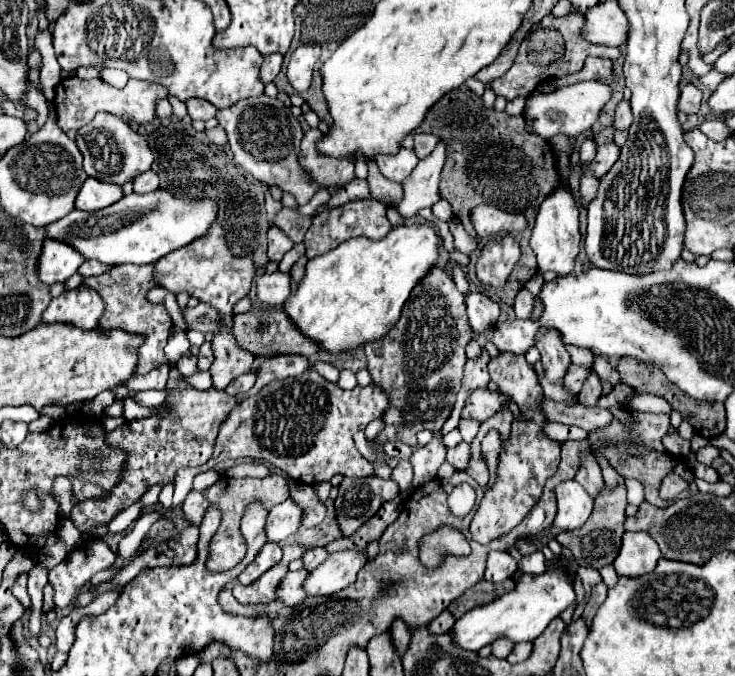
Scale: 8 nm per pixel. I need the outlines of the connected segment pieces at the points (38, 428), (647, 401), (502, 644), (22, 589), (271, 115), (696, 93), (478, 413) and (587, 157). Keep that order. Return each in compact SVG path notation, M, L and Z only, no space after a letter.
M42 416L42 418L38 418L38 420L34 420L28 424L29 432L44 432L50 429L50 426L54 424L54 420L52 418L48 418L48 416Z
M643 393L634 394L633 399L633 409L640 410L640 412L664 412L664 414L670 414L670 404L656 396L656 394Z
M500 638L498 642L492 644L492 654L494 654L496 658L506 658L506 656L512 652L512 648L514 648L514 642L512 642L512 640Z
M26 574L18 576L18 580L14 584L14 596L24 608L30 608L30 598L28 598L28 592L26 592Z
M266 94L258 98L246 98L236 102L232 108L218 110L216 118L228 132L228 144L232 148L236 164L248 170L254 178L292 194L298 206L308 204L318 190L324 190L324 186L312 186L312 182L304 178L304 170L300 170L298 162L300 134L304 132L300 128L300 122L292 116L290 108L284 106L278 98L268 98Z
M686 84L680 90L680 100L678 100L678 110L686 112L686 114L694 114L698 112L702 102L702 90L696 88L694 84Z
M490 388L474 390L462 410L462 418L476 418L478 422L484 422L492 414L496 414L502 406L510 404L512 398L508 398L502 392L492 392Z
M586 138L586 140L578 146L578 162L580 162L582 166L588 166L588 164L592 162L592 158L596 156L596 148L598 148L596 140L594 140L594 138Z

